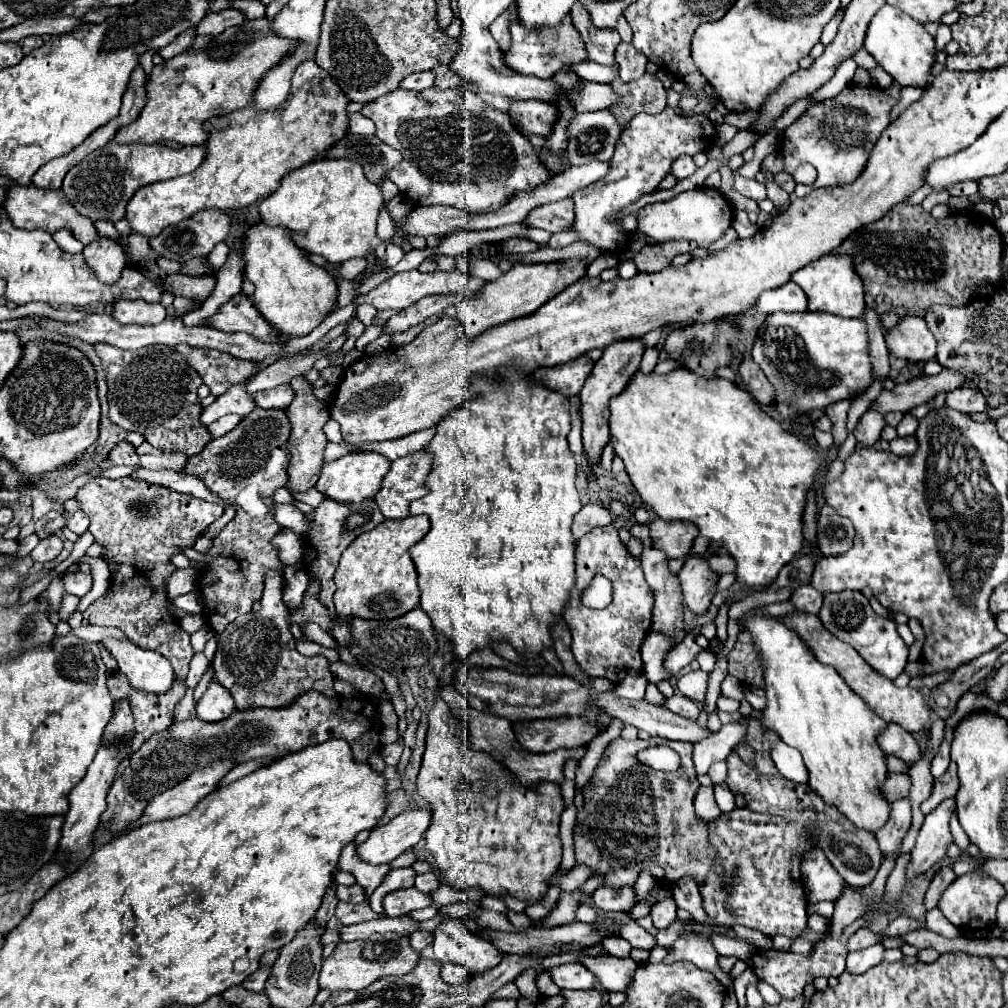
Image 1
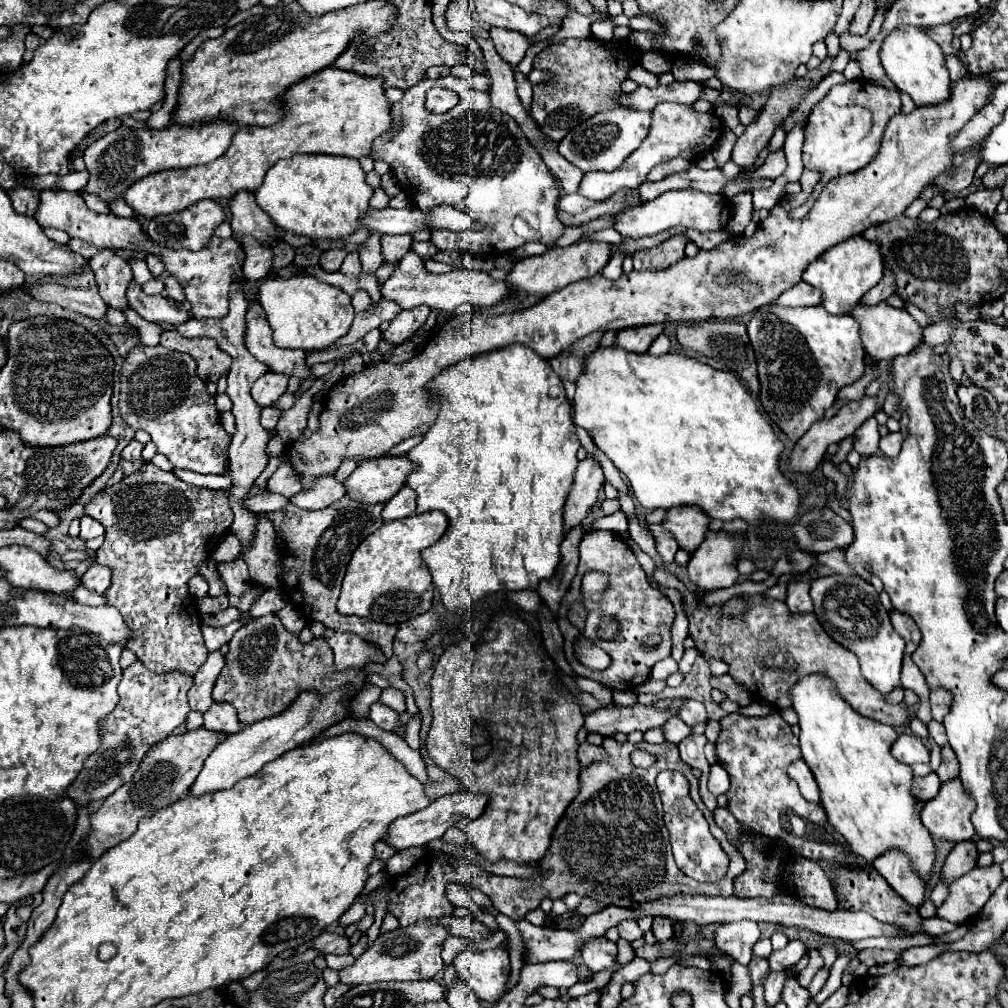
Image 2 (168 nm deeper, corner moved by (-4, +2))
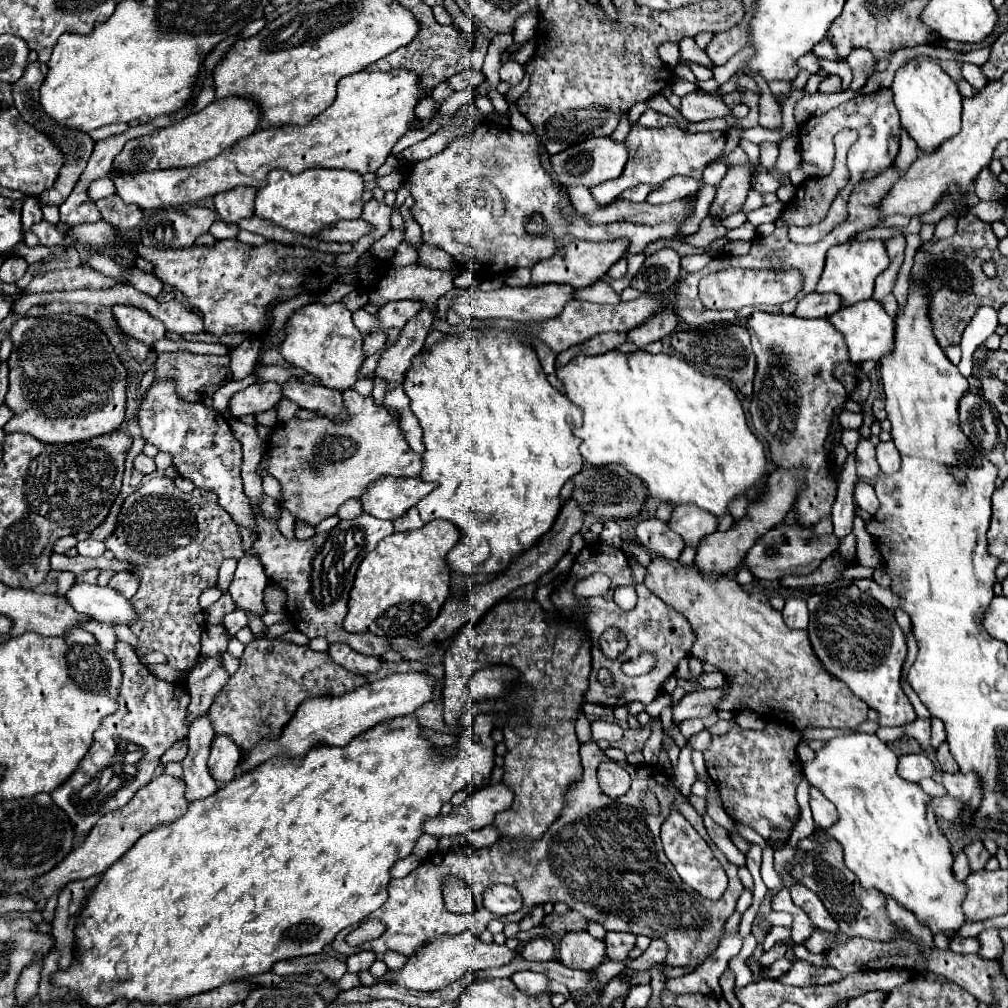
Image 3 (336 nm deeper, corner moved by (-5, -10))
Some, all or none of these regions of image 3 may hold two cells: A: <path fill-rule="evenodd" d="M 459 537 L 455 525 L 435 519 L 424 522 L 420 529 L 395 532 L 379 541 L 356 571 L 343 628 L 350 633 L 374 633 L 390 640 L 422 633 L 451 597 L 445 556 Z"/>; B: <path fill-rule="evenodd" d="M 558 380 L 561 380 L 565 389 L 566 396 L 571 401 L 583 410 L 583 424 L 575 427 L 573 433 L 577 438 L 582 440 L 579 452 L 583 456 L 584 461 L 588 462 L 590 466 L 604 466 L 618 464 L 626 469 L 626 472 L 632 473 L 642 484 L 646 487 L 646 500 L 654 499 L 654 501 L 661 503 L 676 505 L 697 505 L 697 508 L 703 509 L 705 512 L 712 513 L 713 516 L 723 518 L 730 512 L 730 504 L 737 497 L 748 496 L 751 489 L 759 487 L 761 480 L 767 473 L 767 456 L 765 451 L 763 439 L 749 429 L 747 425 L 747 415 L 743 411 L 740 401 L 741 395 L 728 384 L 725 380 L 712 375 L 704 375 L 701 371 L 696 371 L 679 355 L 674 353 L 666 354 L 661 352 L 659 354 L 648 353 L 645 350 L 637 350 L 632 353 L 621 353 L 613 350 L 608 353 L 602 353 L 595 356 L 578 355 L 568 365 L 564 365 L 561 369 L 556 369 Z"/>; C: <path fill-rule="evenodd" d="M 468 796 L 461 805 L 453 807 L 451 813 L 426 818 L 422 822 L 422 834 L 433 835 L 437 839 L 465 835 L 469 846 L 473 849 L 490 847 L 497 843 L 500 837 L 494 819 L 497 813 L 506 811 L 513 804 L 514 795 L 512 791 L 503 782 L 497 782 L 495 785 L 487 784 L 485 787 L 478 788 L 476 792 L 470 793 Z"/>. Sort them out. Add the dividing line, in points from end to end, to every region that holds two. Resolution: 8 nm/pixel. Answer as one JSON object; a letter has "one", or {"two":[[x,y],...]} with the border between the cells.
{"A":"one","B":"one","C":{"two":[[493,823],[479,829],[470,830],[465,835]]}}

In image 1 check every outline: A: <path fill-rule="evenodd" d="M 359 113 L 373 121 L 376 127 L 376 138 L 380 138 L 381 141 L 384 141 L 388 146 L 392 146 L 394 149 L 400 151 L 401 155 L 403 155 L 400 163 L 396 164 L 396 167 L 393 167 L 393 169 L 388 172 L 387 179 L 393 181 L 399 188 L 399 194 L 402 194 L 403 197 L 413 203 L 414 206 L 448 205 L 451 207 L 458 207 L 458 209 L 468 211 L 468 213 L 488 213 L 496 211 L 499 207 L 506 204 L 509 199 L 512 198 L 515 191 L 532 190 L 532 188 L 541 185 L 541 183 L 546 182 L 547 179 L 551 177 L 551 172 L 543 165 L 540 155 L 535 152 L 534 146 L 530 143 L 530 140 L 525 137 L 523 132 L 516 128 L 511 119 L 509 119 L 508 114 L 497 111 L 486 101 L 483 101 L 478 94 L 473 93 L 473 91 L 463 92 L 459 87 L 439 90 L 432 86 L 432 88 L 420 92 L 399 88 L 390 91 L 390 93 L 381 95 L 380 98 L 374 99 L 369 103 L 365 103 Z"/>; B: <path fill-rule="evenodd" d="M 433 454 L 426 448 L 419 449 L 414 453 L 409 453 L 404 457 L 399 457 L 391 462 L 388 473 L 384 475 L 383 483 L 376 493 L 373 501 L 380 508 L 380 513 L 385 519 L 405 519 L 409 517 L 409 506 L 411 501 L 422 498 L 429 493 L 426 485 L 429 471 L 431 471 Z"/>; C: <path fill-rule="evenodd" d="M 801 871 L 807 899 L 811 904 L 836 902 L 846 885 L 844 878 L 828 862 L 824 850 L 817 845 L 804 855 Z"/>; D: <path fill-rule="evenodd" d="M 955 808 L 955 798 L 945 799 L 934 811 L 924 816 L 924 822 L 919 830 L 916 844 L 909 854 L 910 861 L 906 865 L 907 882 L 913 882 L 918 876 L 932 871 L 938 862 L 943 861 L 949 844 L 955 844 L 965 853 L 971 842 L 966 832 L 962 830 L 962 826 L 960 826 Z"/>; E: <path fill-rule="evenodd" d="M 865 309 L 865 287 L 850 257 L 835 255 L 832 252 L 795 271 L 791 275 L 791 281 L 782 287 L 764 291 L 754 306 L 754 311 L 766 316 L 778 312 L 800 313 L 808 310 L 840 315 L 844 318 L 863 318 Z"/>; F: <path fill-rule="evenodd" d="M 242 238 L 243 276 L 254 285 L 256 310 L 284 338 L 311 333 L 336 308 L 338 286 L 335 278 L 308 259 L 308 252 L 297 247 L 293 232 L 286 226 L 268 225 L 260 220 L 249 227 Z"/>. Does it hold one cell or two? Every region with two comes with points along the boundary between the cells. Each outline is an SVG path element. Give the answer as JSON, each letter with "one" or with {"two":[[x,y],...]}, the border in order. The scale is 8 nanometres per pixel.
{"A":"one","B":"one","C":"one","D":{"two":[[954,811],[948,821],[953,843]]},"E":{"two":[[791,279],[805,295],[807,309]]},"F":"one"}

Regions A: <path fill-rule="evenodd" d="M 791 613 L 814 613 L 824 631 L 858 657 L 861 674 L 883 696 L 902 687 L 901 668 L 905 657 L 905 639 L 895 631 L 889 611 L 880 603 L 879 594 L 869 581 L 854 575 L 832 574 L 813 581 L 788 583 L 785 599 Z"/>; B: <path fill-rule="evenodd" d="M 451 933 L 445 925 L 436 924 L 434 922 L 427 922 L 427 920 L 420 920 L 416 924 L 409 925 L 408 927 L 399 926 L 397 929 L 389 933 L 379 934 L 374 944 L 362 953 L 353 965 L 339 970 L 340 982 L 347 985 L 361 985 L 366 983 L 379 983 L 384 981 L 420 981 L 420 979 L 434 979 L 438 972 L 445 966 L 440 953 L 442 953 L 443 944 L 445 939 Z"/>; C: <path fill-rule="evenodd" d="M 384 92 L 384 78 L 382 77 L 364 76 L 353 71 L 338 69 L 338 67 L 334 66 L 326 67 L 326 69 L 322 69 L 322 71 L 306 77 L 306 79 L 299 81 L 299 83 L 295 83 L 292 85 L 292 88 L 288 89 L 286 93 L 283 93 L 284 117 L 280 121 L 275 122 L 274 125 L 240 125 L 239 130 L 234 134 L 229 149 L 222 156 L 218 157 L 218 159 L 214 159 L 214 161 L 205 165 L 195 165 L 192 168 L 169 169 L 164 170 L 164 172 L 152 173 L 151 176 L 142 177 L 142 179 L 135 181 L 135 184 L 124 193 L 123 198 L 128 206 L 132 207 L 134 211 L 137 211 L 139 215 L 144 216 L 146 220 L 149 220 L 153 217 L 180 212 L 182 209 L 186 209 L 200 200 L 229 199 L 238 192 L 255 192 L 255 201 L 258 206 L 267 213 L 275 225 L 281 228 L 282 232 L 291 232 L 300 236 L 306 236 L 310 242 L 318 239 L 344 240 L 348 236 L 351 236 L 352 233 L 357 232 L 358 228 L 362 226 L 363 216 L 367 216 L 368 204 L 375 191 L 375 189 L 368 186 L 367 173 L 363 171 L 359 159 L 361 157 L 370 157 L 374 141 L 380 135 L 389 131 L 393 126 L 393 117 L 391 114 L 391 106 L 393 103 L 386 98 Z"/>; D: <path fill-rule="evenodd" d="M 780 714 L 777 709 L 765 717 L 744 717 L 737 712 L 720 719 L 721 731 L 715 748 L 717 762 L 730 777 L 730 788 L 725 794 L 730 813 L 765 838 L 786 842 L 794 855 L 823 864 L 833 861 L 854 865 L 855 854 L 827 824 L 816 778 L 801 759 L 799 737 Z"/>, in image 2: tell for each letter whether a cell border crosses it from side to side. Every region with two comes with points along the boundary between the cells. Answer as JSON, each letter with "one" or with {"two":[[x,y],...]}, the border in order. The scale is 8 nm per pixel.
{"A":{"two":[[811,583],[808,591],[812,601],[813,612]]},"B":"one","C":{"two":[[358,159],[322,153],[296,153],[290,157],[280,158],[265,173],[255,192]]},"D":{"two":[[800,758],[794,759],[787,766],[787,774],[807,800],[820,805]]}}

